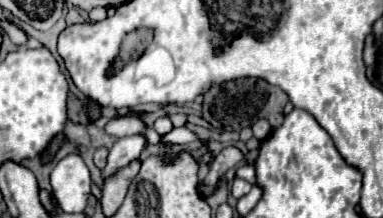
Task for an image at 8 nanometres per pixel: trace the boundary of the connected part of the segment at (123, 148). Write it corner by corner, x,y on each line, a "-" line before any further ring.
131,134
123,136
115,142
115,146
109,150
109,160
107,166
101,170
103,178
107,180
109,174
115,174
121,166
127,166
133,158
139,158
143,148
147,146
147,140
143,134

